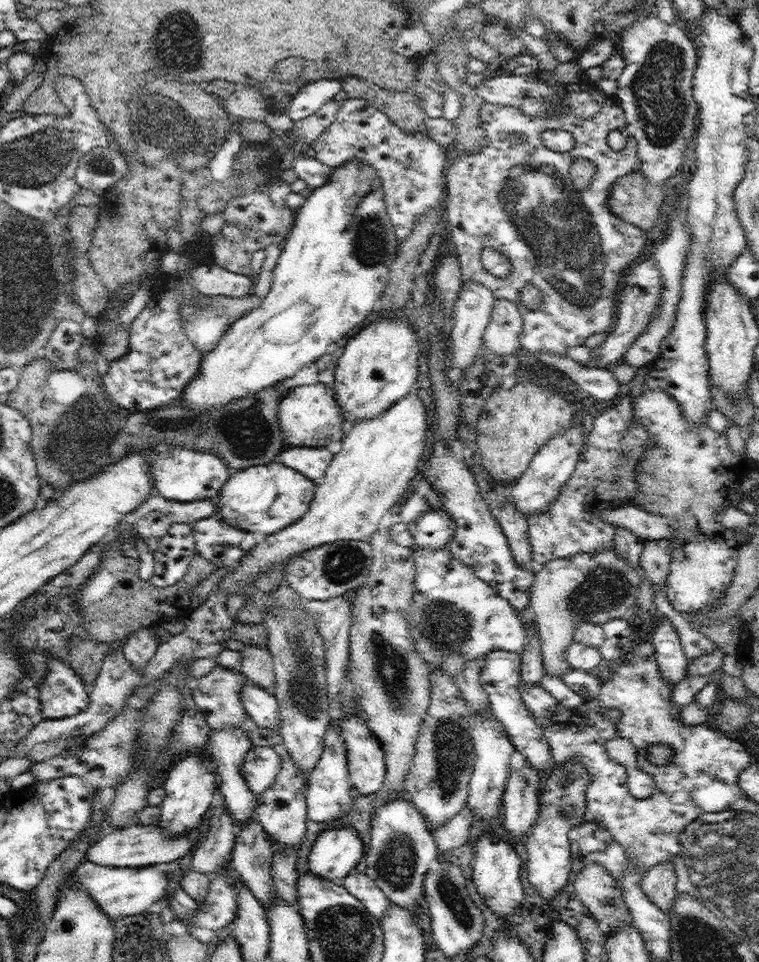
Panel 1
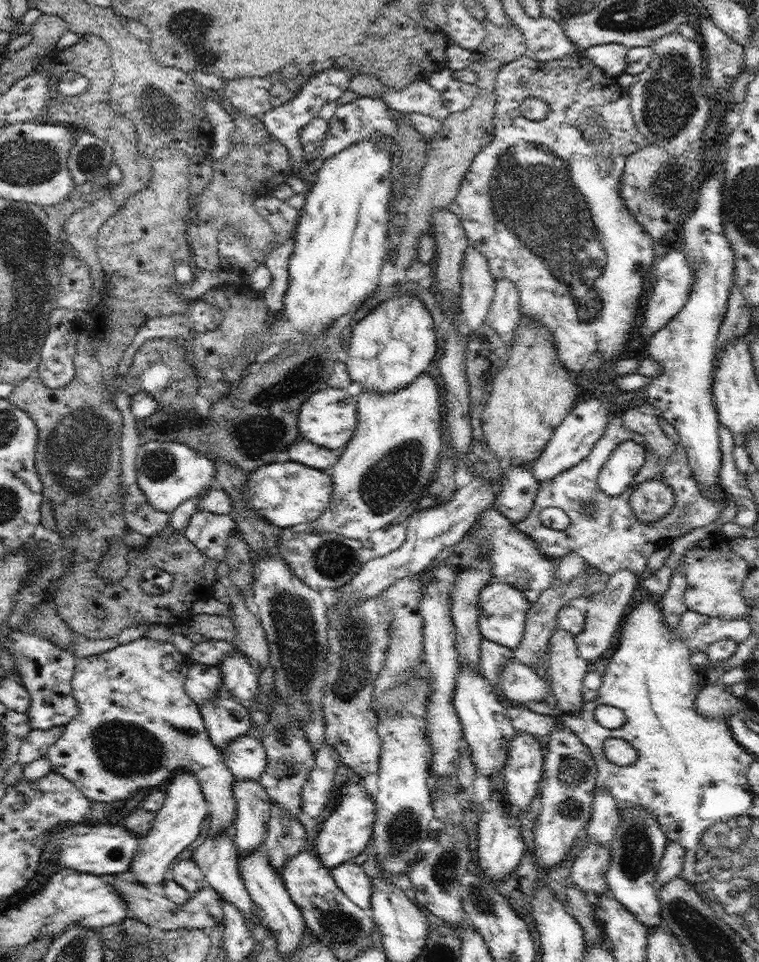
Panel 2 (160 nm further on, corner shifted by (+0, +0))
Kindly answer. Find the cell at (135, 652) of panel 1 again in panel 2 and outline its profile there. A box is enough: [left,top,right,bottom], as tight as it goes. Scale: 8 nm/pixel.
[45,636,237,838]

